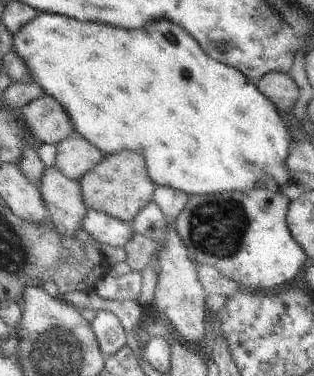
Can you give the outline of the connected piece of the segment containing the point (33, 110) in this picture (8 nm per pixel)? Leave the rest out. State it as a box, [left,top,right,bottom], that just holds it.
[21,95,74,145]

